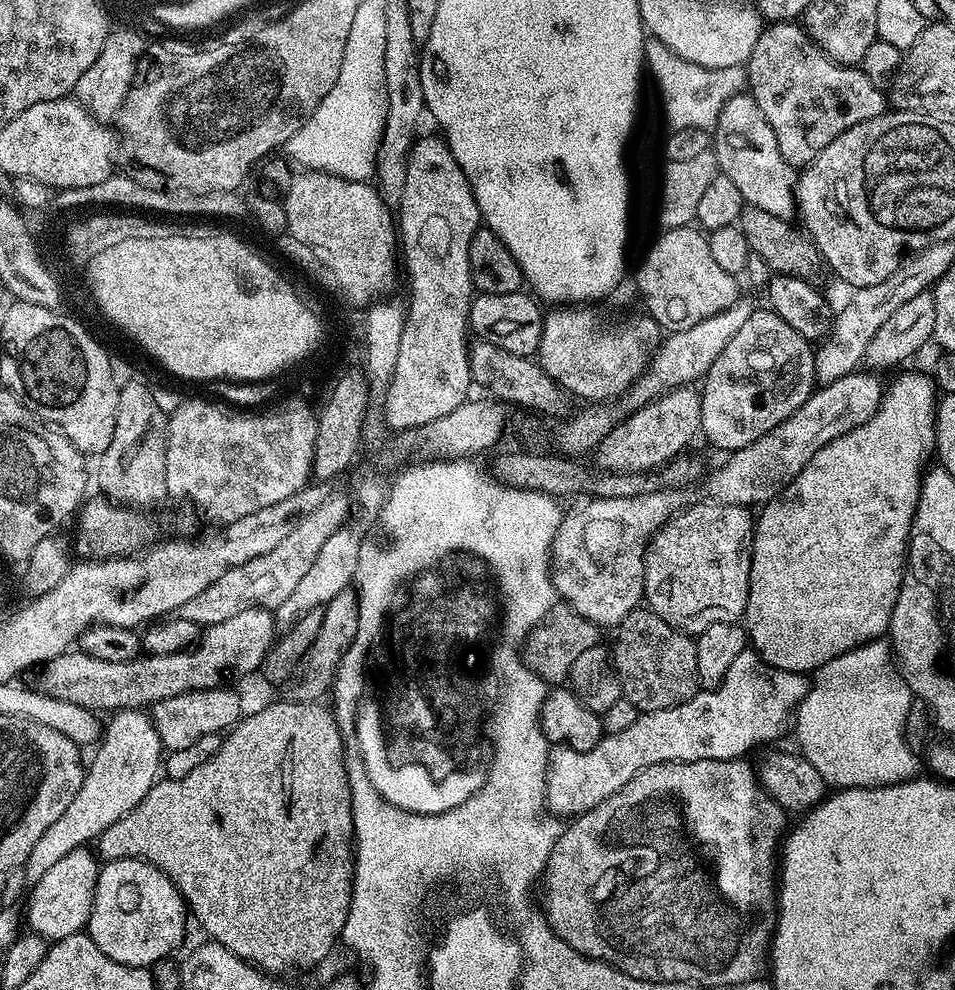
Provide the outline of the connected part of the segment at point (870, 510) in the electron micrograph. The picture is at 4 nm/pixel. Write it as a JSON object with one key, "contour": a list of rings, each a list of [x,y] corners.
{"contour":[[[904,372],[896,376],[884,390],[884,397],[876,407],[876,412],[862,426],[834,438],[780,491],[780,495],[769,500],[759,509],[754,520],[752,534],[752,561],[750,562],[750,580],[746,610],[742,617],[742,627],[748,634],[751,651],[760,659],[778,670],[790,670],[805,674],[815,673],[825,667],[831,660],[846,654],[852,648],[879,640],[888,632],[888,623],[892,621],[894,602],[898,598],[898,590],[902,586],[904,565],[908,555],[908,535],[912,529],[912,519],[920,497],[922,473],[929,467],[936,446],[936,405],[938,389],[931,375],[923,376],[920,372]]]}

